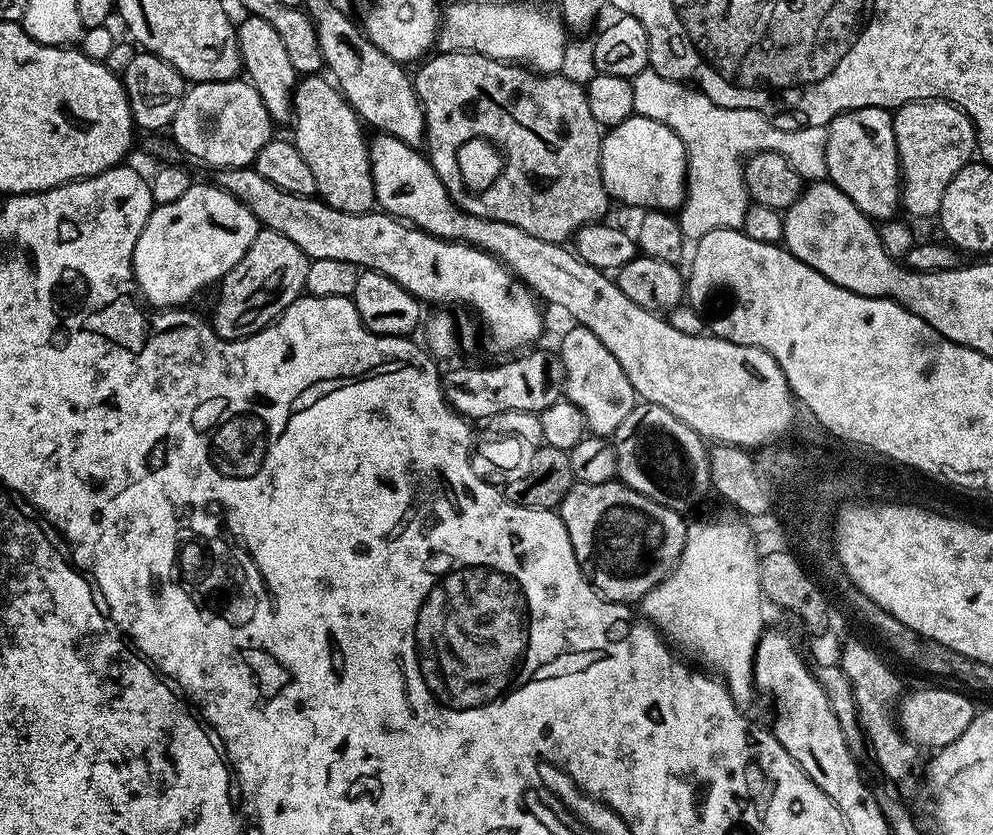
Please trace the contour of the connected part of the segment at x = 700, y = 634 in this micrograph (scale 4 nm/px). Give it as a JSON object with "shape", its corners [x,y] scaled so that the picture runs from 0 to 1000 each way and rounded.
{"shape":[[[748,622],[705,623],[702,628],[697,625],[693,628],[685,672],[674,685],[673,691],[659,702],[659,707],[655,707],[651,715],[651,741],[665,756],[670,766],[682,777],[693,776],[694,783],[702,786],[710,801],[727,812],[742,846],[749,846],[753,838],[753,823],[758,823],[757,794],[761,787],[765,758],[771,752],[769,728],[765,725],[765,669],[761,663],[756,635]]]}

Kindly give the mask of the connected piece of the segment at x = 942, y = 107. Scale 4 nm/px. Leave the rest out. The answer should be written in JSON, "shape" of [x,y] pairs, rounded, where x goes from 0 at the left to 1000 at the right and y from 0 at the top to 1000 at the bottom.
{"shape":[[[926,120],[901,131],[898,150],[906,190],[909,253],[926,263],[934,259],[946,260],[949,232],[953,232],[957,213],[961,213],[969,199],[980,195],[984,186],[979,144],[965,127],[952,120]]]}

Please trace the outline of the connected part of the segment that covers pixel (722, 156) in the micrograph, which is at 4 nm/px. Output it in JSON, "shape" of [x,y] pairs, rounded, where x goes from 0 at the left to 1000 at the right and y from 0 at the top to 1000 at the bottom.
{"shape":[[[696,104],[693,110],[638,110],[638,127],[641,138],[659,141],[660,145],[675,151],[688,168],[688,175],[693,186],[693,219],[689,231],[689,244],[683,251],[683,262],[687,280],[694,289],[706,287],[708,283],[715,280],[715,275],[748,274],[751,251],[755,243],[753,224],[749,217],[749,194],[759,183],[782,182],[800,199],[800,204],[803,204],[811,217],[834,216],[833,152],[812,149],[809,150],[810,153],[785,153],[770,135],[723,127],[700,104]]]}

